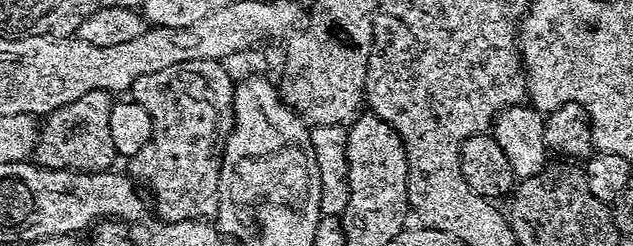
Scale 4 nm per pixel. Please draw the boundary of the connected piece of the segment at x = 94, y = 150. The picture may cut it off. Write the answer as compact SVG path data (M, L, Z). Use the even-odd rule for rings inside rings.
M111 92L84 93L76 101L57 107L45 116L38 133L33 158L43 167L63 169L110 169L115 166L116 150L110 128L110 110L115 100Z

